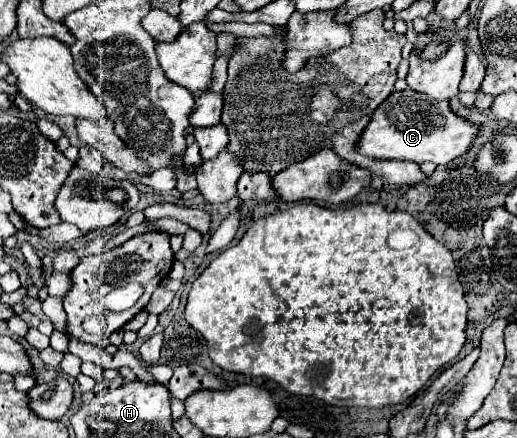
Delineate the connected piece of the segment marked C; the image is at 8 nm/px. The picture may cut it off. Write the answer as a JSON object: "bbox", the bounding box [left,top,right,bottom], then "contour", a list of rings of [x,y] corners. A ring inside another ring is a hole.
{"bbox":[358,89,480,165],"contour":[[[406,89],[402,93],[398,93],[398,91],[390,93],[390,97],[374,111],[370,125],[364,129],[364,133],[358,141],[358,151],[368,157],[376,157],[376,159],[398,159],[398,161],[414,161],[414,163],[432,161],[434,165],[446,165],[446,163],[462,157],[472,147],[478,133],[480,133],[478,125],[456,115],[450,109],[448,99],[446,101],[430,101],[430,97],[426,97],[424,93]]]}

